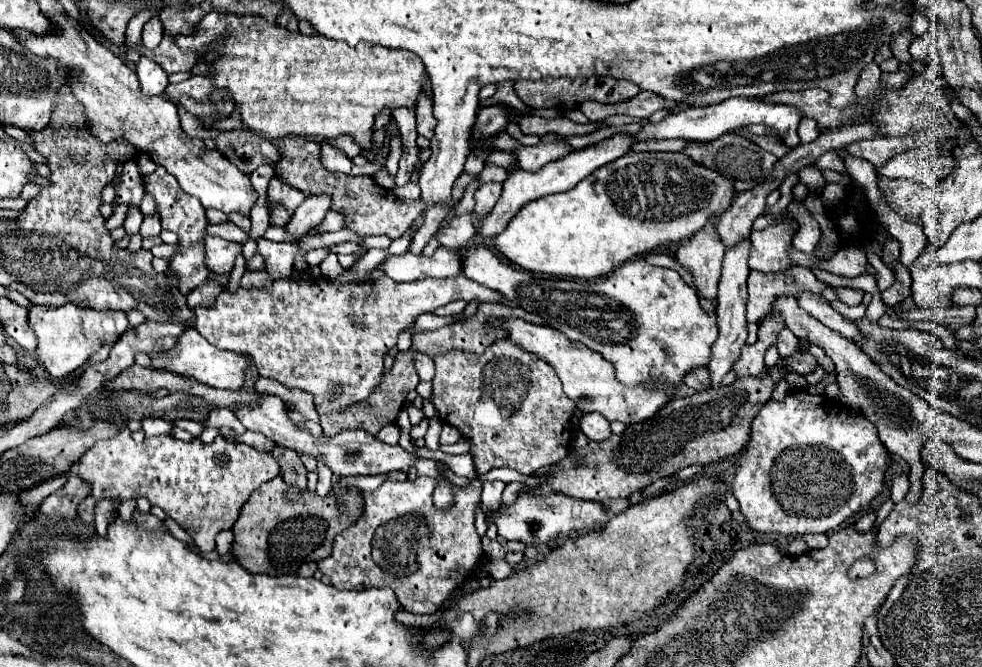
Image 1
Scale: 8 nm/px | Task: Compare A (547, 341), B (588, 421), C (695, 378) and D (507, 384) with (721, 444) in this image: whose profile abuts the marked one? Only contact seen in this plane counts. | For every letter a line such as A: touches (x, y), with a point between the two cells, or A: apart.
A: touches (653, 415)
B: touches (591, 438)
C: touches (703, 390)
D: touches (570, 442)

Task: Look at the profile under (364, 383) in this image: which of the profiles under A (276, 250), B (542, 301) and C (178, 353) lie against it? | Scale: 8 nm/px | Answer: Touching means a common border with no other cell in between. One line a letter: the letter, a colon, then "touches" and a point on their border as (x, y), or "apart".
A: touches (281, 277)
B: touches (483, 285)
C: touches (215, 346)

